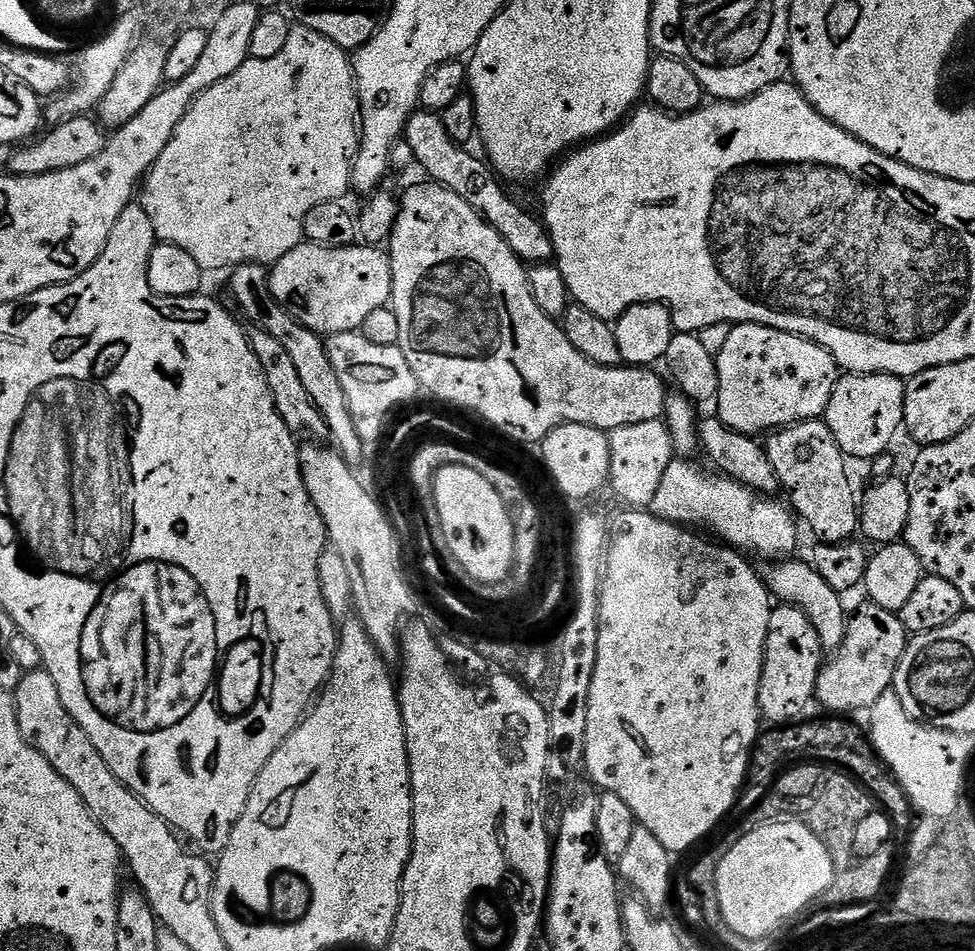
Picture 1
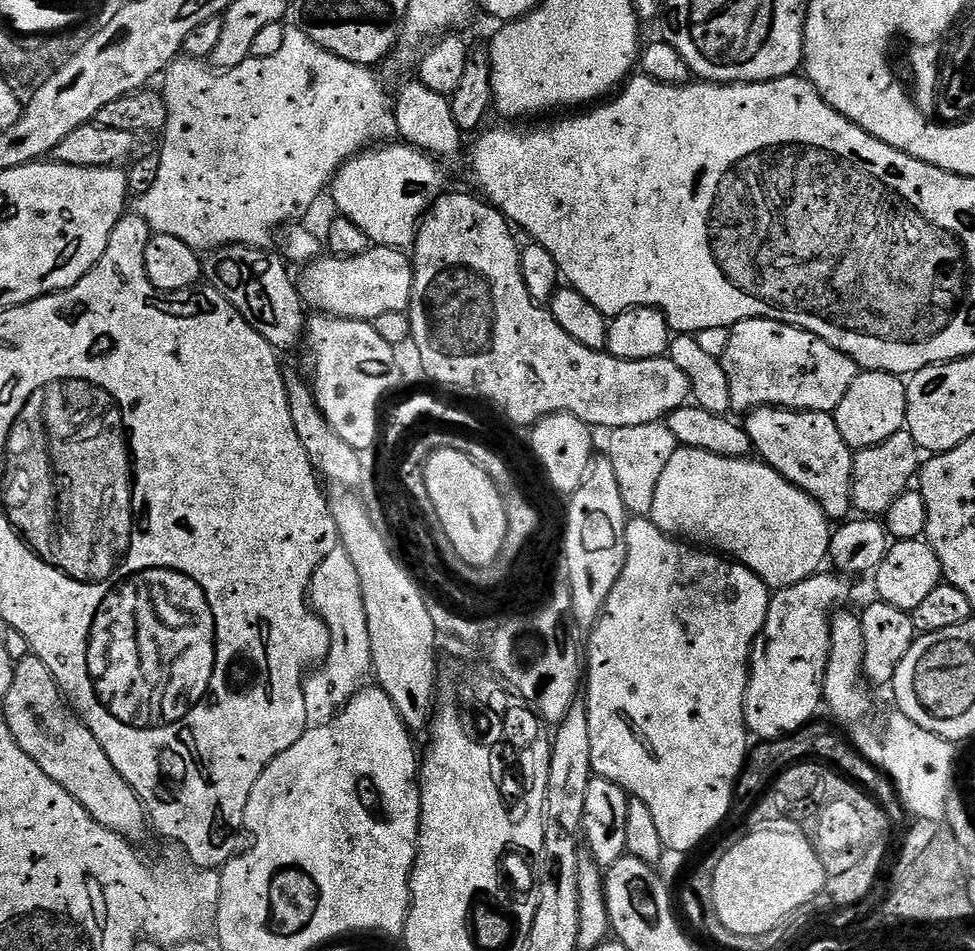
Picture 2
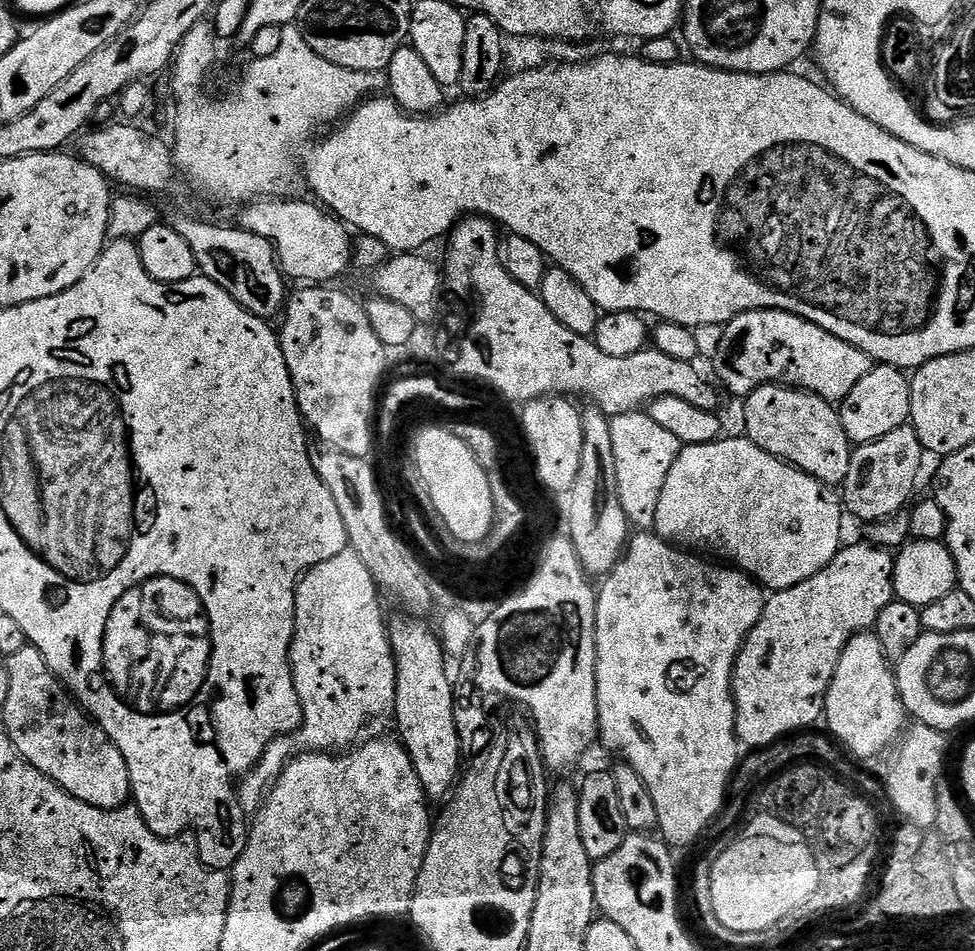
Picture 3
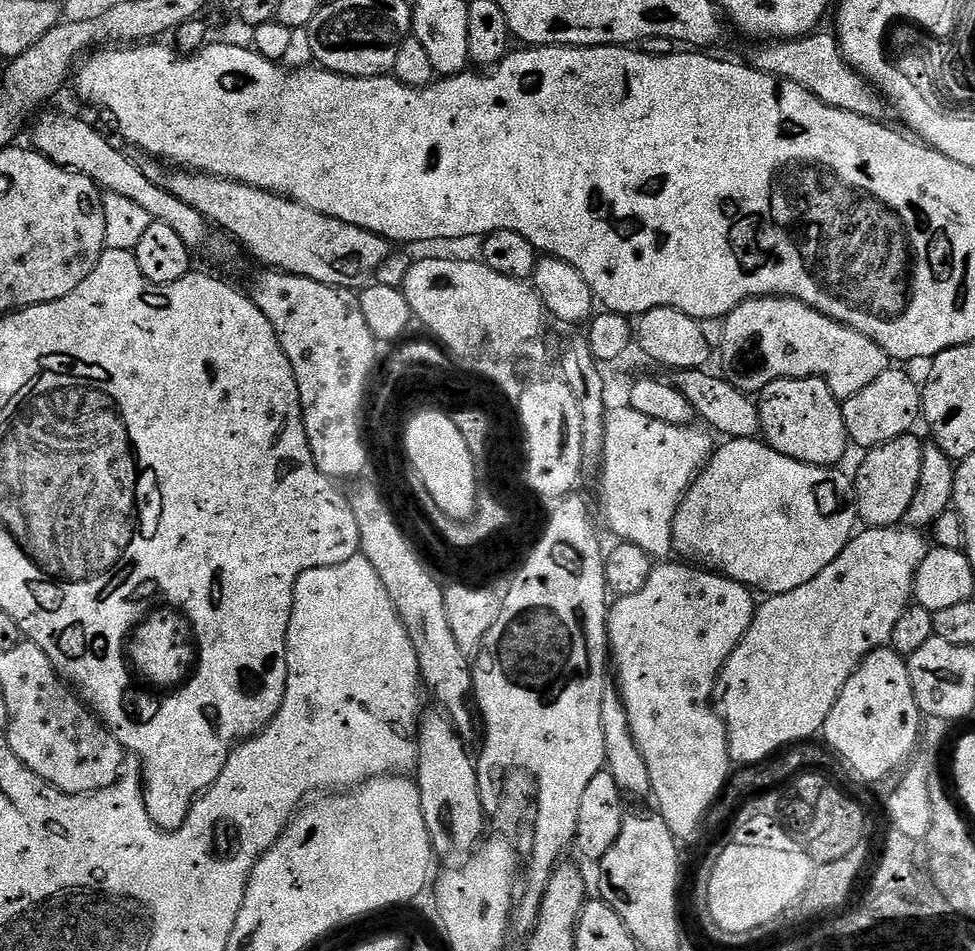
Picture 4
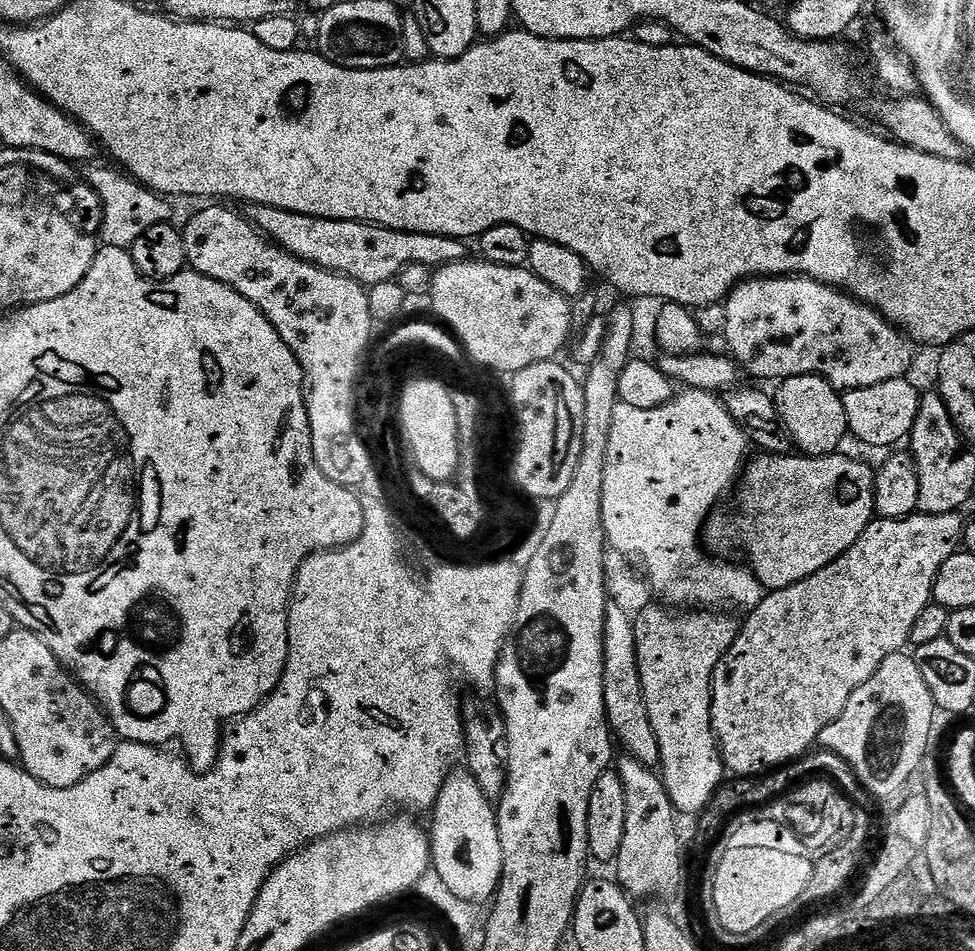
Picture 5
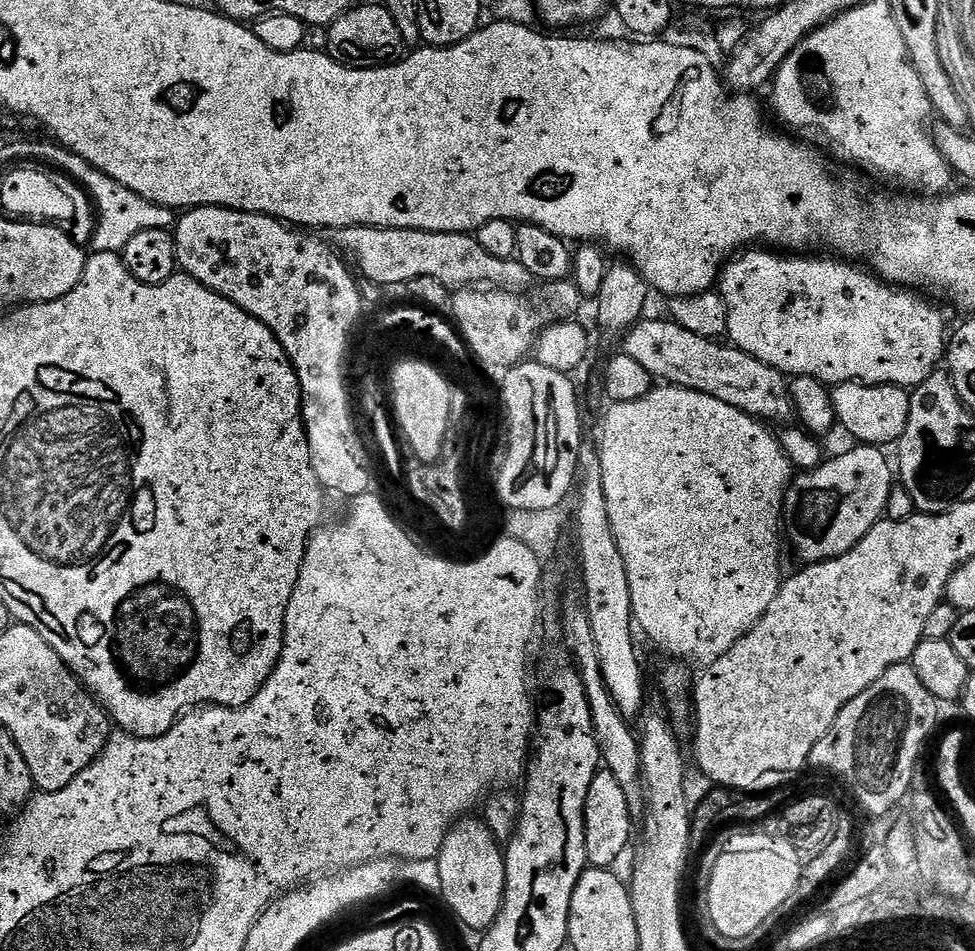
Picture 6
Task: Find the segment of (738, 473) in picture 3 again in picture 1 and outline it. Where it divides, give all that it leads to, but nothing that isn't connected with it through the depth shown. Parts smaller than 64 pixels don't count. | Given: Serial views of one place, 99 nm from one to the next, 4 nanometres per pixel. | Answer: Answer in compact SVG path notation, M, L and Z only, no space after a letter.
M673 459L666 470L658 494L654 494L651 511L660 518L683 526L701 524L709 528L725 545L736 550L753 548L760 556L788 558L796 548L796 524L798 520L785 505L767 495L754 492L723 474L707 476L700 468L688 464L687 459Z

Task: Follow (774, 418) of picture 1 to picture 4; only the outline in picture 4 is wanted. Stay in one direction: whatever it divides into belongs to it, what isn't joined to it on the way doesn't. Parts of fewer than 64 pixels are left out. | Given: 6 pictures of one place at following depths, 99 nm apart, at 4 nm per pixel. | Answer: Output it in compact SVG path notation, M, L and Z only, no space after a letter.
M759 296L757 300L747 300L738 305L729 316L723 317L723 324L724 333L720 336L720 348L718 344L718 360L720 356L720 364L724 367L722 376L735 386L737 390L747 394L759 394L768 383L772 383L776 379L810 379L816 377L826 381L837 399L843 402L849 400L854 394L858 394L858 390L863 390L865 386L870 386L870 382L874 382L874 378L878 378L878 374L882 374L890 366L890 358L884 353L884 348L878 346L870 338L866 338L866 334L858 334L858 330L854 330L850 326L846 326L842 322L838 322L834 318L830 318L826 314L822 314L818 310L806 306L802 302L798 302L794 298L786 298L785 296Z

